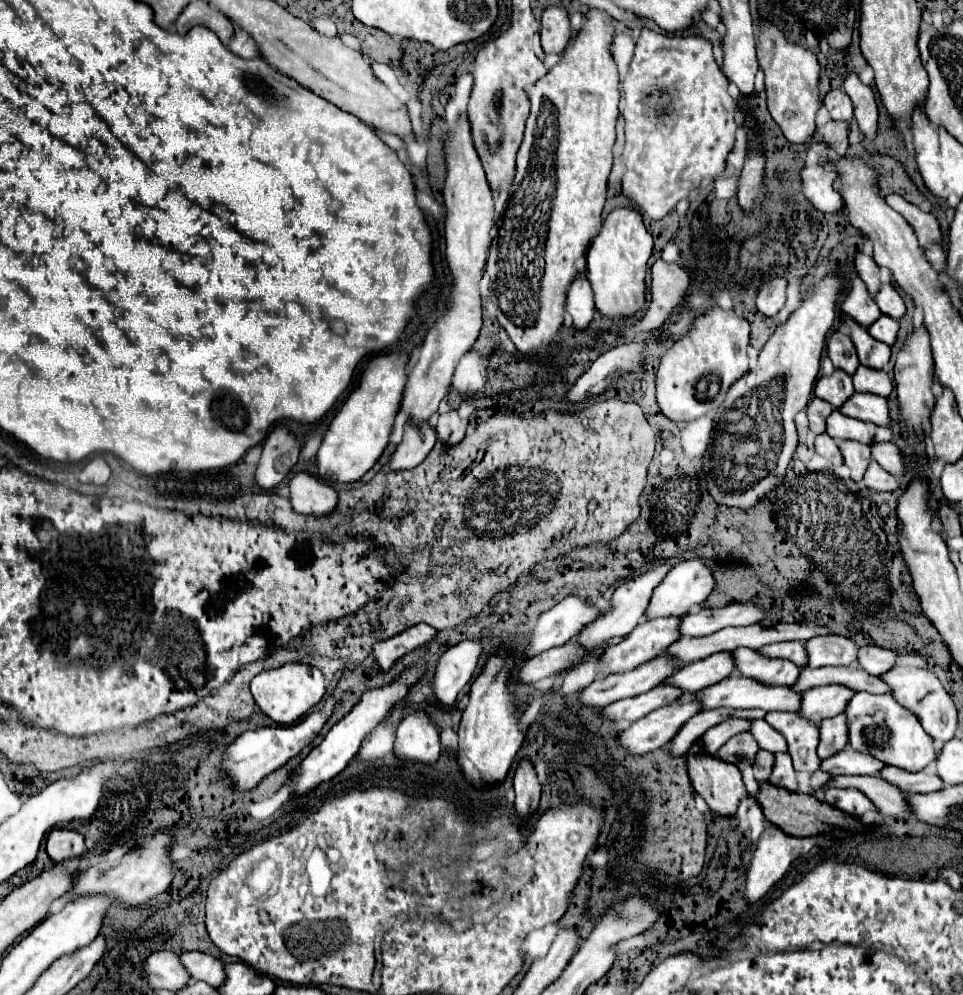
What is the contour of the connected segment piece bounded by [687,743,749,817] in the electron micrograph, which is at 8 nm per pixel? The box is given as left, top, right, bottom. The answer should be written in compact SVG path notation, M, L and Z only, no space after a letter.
M699 743L691 745L691 749L687 751L687 769L689 769L689 777L691 777L691 783L693 783L695 791L705 799L705 803L717 815L723 815L723 817L735 815L739 803L745 797L749 797L747 789L745 789L745 783L743 783L743 777L741 777L741 771L731 763L715 759L713 755L705 755Z

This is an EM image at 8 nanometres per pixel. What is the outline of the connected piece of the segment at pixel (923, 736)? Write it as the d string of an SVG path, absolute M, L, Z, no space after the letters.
M855 693L853 699L847 703L845 717L849 729L849 747L855 751L871 753L871 757L883 761L885 765L893 765L915 773L925 769L937 757L933 749L933 739L923 731L919 719L911 711L901 707L889 693Z

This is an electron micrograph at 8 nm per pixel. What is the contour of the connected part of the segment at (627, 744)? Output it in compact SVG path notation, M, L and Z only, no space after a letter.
M685 703L685 705L667 705L661 709L651 711L649 715L641 717L627 729L619 731L615 735L617 745L631 753L631 755L643 755L655 749L661 749L671 737L679 731L679 727L693 717L701 707L697 703Z

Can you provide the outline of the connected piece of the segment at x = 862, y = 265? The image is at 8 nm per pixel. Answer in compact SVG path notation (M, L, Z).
M857 251L855 255L855 269L859 271L861 279L865 281L867 289L871 295L875 295L881 287L881 281L879 281L879 267L875 265L875 259L863 251Z

